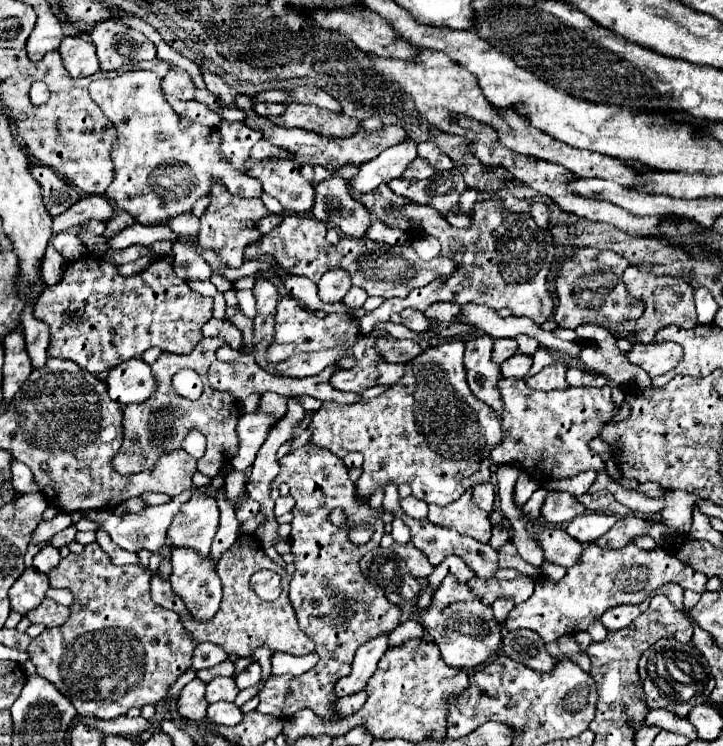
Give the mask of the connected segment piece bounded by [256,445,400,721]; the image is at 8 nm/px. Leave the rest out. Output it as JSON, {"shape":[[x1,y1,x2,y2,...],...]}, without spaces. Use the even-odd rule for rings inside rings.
{"shape":[[304,445,292,453,288,453,286,457,280,459,280,473,276,477,278,483,286,483,290,487,290,495,296,499,296,505,292,509,294,519,292,519,292,531,290,531,290,545,292,545,292,555,294,555,294,565,296,571,292,575,290,581,290,603,296,611,296,619,300,629,314,641,316,645,316,653,320,655,318,665,314,665,308,673,294,677,294,675,278,675,278,677,270,677,264,685,264,689,260,691,260,705,256,711,260,713,268,713,280,719,288,719,290,715,294,715,296,711,302,709,312,709,316,715,320,715,320,719,336,719,336,693,334,693,334,685,344,677,350,675,352,671,352,659,354,653,360,645,364,645,366,641,374,639,376,635,382,633,392,633,396,629,396,625,400,623,400,607,390,603,384,595,384,591,380,587,374,587,372,583,368,583,368,579,364,579,358,563,360,559,372,551,374,547,380,545,380,539,384,535,384,523,380,519,382,513,374,513,368,501,358,501,356,499,356,487,348,477,348,469,342,463,340,457,332,455,326,449,320,449,316,445],[336,507,342,507,348,515,350,521,368,521,370,525,374,525,374,535,370,539,370,543,366,545,354,545,348,539,348,533,334,527,328,521,328,513]]}

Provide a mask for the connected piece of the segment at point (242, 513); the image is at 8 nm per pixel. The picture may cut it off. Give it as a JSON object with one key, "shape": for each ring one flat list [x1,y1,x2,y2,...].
{"shape":[[244,491,244,499,242,499,242,501,240,501,240,505,236,507,238,521,240,521,240,523,244,523,244,521,248,521,250,517,254,517,258,511,260,511,260,503,252,501,252,497,248,497,248,493]]}

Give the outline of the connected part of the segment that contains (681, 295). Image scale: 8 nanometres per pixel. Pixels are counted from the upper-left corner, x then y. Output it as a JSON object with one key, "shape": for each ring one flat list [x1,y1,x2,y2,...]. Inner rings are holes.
{"shape":[[628,267,624,271,624,283,628,287,628,293,632,297,638,297,646,303,646,313,638,319,638,331,634,335,634,339,638,343,650,343,654,339,654,333,662,327,668,327,668,325,678,325,682,329,688,329,688,327,696,327,698,321,696,321,696,309,694,309,694,289,690,283,686,283,684,279,678,279,678,277,670,277,670,275,654,275,654,273,644,273,640,271,638,267]]}

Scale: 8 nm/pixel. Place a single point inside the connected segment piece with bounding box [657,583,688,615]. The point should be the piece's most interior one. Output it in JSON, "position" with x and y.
{"position":[674,592]}

